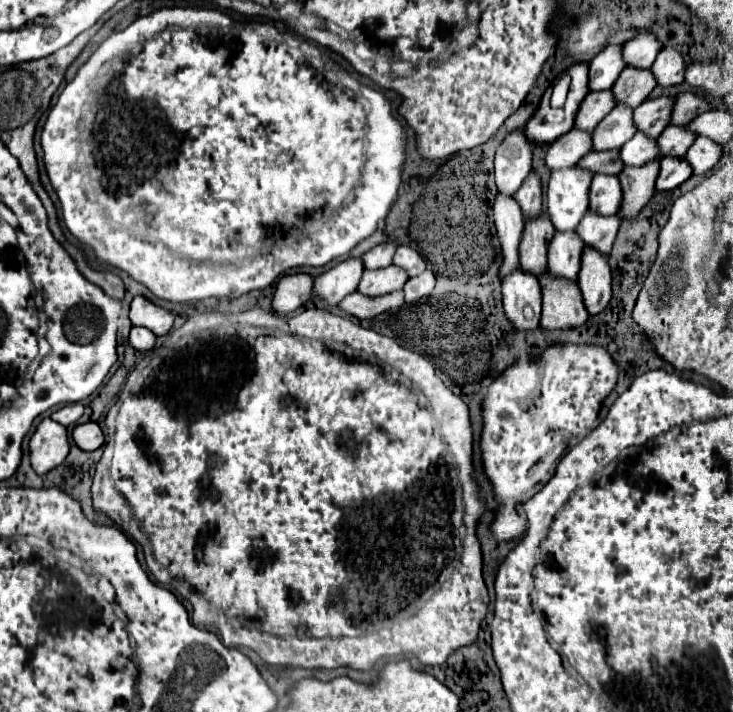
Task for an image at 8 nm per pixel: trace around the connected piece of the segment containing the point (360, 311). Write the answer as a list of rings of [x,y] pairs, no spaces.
[[[398,290],[396,294],[386,294],[384,298],[364,298],[362,294],[350,294],[340,302],[340,310],[344,310],[350,316],[356,316],[360,320],[374,318],[382,312],[400,308],[404,304],[404,292]]]

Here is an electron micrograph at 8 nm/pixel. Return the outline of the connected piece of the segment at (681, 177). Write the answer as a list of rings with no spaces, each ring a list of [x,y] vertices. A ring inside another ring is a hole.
[[[672,158],[660,160],[660,176],[656,180],[656,190],[668,192],[686,182],[692,176],[692,168],[688,166],[686,160],[672,162]]]

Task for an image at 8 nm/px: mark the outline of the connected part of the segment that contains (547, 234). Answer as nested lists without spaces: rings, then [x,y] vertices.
[[[540,216],[540,222],[532,222],[532,226],[524,226],[524,238],[520,242],[520,266],[532,276],[542,276],[548,270],[548,244],[556,230],[552,230],[552,222],[546,216]]]

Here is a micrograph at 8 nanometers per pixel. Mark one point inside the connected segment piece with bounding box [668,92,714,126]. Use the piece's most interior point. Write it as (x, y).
(687, 106)

